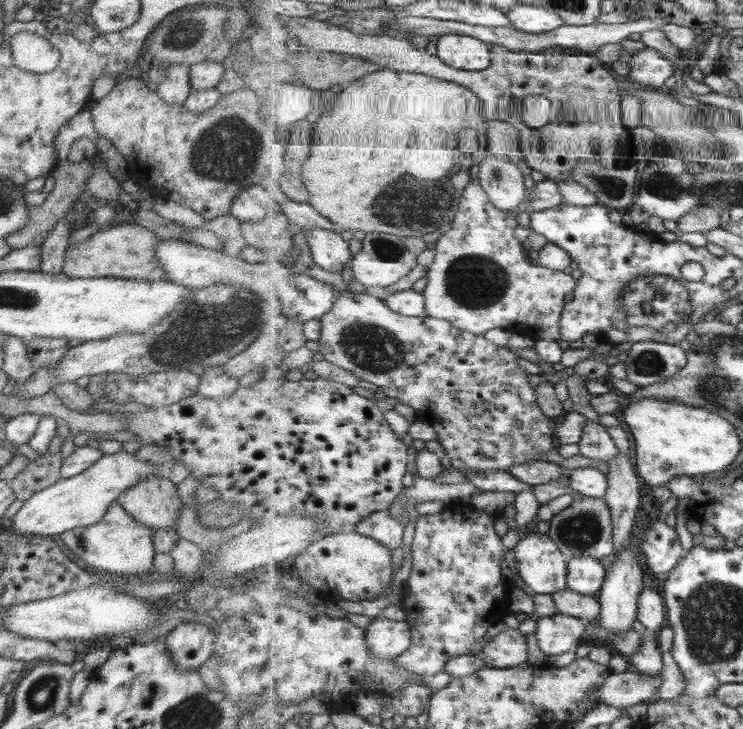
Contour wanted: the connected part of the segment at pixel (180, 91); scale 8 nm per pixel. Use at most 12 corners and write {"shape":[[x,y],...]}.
{"shape":[[167,64],[155,92],[164,103],[182,104],[192,89],[190,66]]}

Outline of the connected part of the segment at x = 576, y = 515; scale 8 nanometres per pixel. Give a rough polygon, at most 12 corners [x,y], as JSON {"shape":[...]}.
{"shape":[[605,499],[574,500],[547,535],[568,559],[617,554]]}

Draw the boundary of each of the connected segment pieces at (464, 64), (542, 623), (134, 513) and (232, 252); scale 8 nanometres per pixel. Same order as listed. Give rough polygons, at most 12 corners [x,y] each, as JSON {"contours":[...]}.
{"contours":[[[441,36],[439,59],[452,68],[491,66],[491,46],[473,36]],[[555,614],[537,621],[545,656],[569,652],[581,642],[586,622]],[[167,477],[139,480],[119,504],[150,530],[175,530],[183,508]],[[225,213],[204,220],[203,229],[220,238],[230,257],[246,245],[238,218]]]}

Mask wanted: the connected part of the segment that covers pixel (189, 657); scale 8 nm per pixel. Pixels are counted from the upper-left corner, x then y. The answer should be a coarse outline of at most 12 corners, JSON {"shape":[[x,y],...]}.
{"shape":[[185,622],[163,642],[177,667],[197,670],[212,655],[214,632]]}

